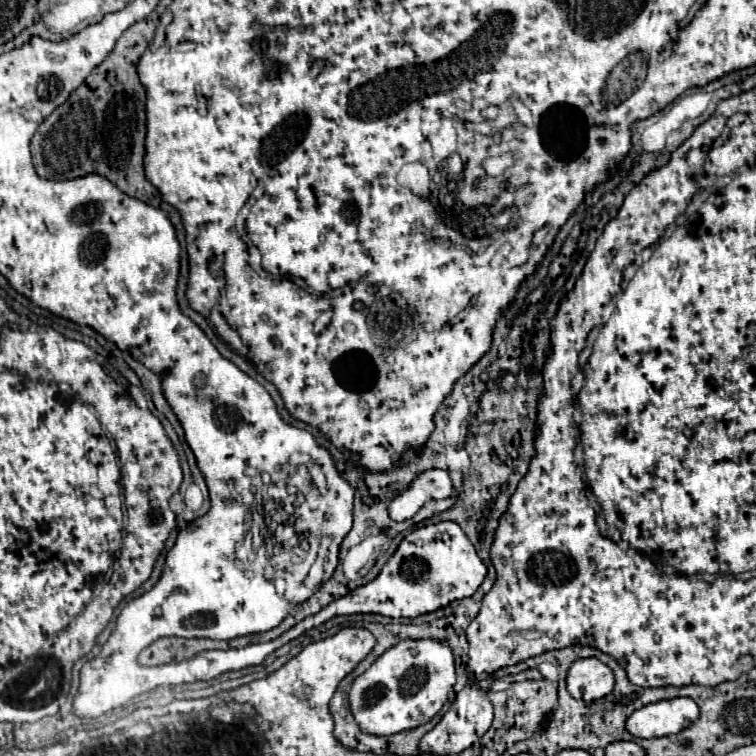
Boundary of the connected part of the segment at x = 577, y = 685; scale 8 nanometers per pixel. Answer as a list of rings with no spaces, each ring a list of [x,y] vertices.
[[[580,658],[570,666],[566,684],[574,698],[592,702],[614,690],[614,674],[598,658]]]

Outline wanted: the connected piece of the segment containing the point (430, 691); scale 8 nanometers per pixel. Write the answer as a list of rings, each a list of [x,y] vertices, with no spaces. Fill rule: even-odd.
[[[400,640],[388,648],[350,690],[350,710],[362,732],[390,736],[432,720],[456,682],[454,650],[442,640]]]

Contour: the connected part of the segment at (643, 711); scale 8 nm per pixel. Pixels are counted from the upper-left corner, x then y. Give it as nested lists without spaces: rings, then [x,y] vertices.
[[[670,698],[634,710],[626,720],[626,730],[636,738],[662,738],[688,728],[700,710],[692,698]]]

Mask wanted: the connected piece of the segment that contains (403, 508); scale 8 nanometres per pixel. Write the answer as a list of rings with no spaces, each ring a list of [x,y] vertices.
[[[428,470],[410,484],[410,488],[402,494],[396,496],[390,504],[390,518],[396,522],[412,518],[418,508],[422,508],[428,500],[440,500],[440,498],[450,498],[454,494],[452,480],[446,470]]]

